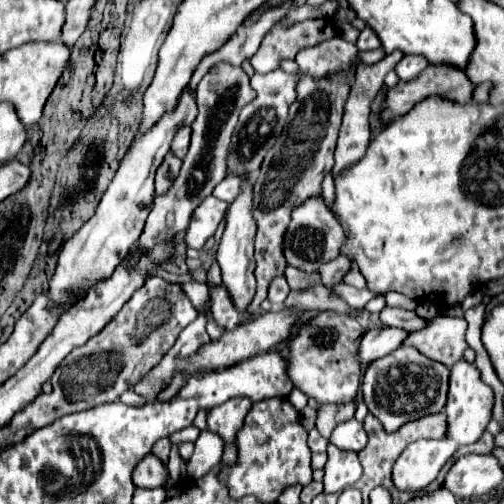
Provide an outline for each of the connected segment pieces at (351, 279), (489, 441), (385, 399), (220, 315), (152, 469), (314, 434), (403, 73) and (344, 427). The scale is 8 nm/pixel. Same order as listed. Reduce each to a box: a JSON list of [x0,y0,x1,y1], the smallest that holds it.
[[343,266,367,288],[467,432,495,454],[361,346,449,430],[211,286,241,330],[133,454,165,488],[309,428,329,452],[395,56,429,80],[331,418,367,452]]

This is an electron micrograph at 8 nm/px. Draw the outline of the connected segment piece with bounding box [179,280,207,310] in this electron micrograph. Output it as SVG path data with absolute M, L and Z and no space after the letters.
M191 280L191 282L181 282L179 288L185 292L187 298L191 298L191 302L193 302L193 306L197 310L205 304L205 300L207 300L207 288L205 288L205 284L199 284L199 282Z

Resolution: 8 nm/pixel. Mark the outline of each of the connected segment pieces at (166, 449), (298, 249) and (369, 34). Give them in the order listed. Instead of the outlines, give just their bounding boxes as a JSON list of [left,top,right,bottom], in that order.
[[152,437,172,467],[285,198,347,272],[357,26,381,52]]

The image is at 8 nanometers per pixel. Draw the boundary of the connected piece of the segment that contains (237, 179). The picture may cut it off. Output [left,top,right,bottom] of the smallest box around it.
[213,176,247,204]

